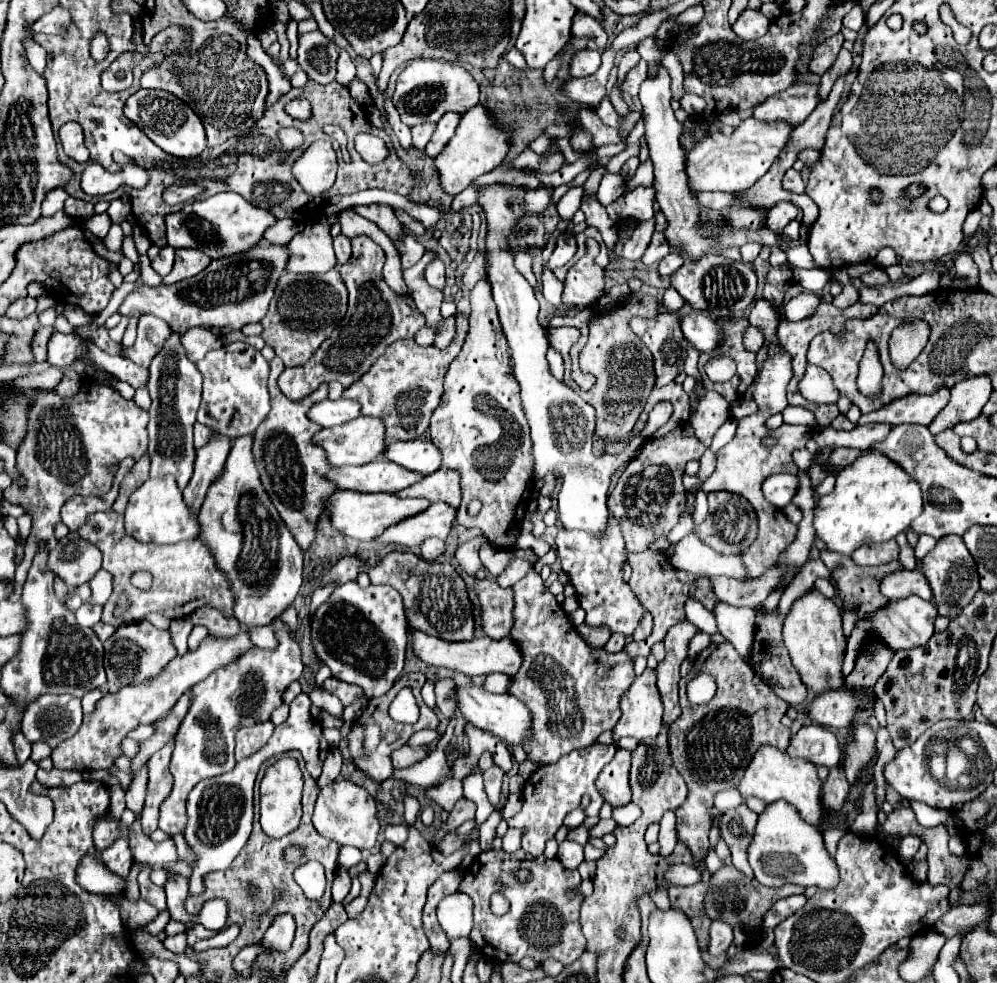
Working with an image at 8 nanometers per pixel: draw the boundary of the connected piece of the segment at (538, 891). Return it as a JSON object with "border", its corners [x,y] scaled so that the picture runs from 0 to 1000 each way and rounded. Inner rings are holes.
{"border":[[[488,865],[480,869],[482,875],[476,875],[464,889],[462,901],[460,905],[466,907],[468,911],[474,914],[474,932],[476,932],[476,940],[472,946],[472,956],[476,958],[476,962],[480,964],[482,970],[486,970],[488,975],[496,977],[496,979],[521,979],[527,973],[533,973],[535,977],[543,979],[547,973],[555,973],[557,977],[561,977],[563,981],[575,981],[589,964],[589,956],[583,948],[583,940],[581,940],[581,914],[571,916],[567,911],[569,903],[577,903],[583,897],[583,891],[579,885],[569,885],[563,881],[563,877],[559,873],[527,873],[527,867],[507,867],[507,865]],[[521,883],[529,883],[533,887],[531,895],[521,895],[517,889]],[[494,907],[503,907],[511,918],[513,918],[513,926],[507,932],[496,932],[490,924],[490,911]]]}

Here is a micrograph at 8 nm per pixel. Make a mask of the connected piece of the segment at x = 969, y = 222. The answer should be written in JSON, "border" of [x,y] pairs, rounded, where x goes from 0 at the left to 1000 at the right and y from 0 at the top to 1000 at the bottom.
{"border":[[[976,214],[976,216],[970,220],[968,228],[966,228],[968,246],[972,246],[972,242],[974,242],[974,240],[980,236],[980,232],[982,232],[982,226],[984,226],[984,216],[982,216],[982,214]]]}

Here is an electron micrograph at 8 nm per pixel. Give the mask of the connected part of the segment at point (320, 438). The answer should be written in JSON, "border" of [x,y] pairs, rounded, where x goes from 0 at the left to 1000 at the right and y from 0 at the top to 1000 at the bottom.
{"border":[[[360,423],[344,433],[336,435],[324,435],[316,442],[316,452],[322,454],[328,460],[328,466],[334,474],[362,474],[370,472],[372,468],[384,466],[384,456],[388,456],[386,450],[386,435],[384,427],[376,423]]]}

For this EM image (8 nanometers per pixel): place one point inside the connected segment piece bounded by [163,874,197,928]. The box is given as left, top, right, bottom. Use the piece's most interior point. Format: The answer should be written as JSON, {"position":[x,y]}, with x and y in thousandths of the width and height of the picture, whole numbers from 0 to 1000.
{"position":[178,901]}

